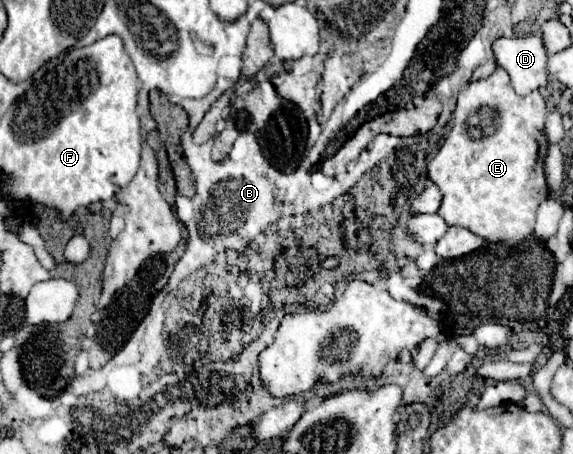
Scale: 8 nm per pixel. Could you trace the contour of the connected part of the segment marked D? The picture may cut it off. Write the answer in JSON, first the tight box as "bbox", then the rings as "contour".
{"bbox":[492,34,546,96],"contour":[[[540,34],[526,38],[498,38],[492,44],[496,64],[504,68],[518,96],[546,86],[546,48]]]}

